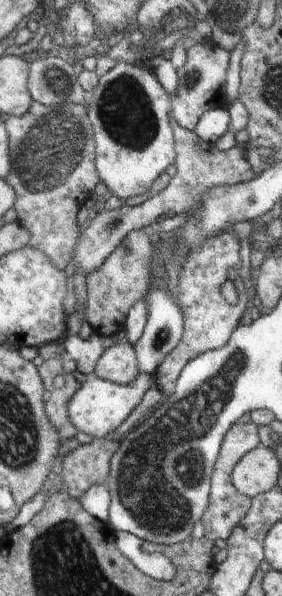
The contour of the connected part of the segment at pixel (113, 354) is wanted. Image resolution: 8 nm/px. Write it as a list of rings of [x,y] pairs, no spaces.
[[[111,344],[97,360],[93,376],[118,384],[131,384],[141,372],[131,344]]]

